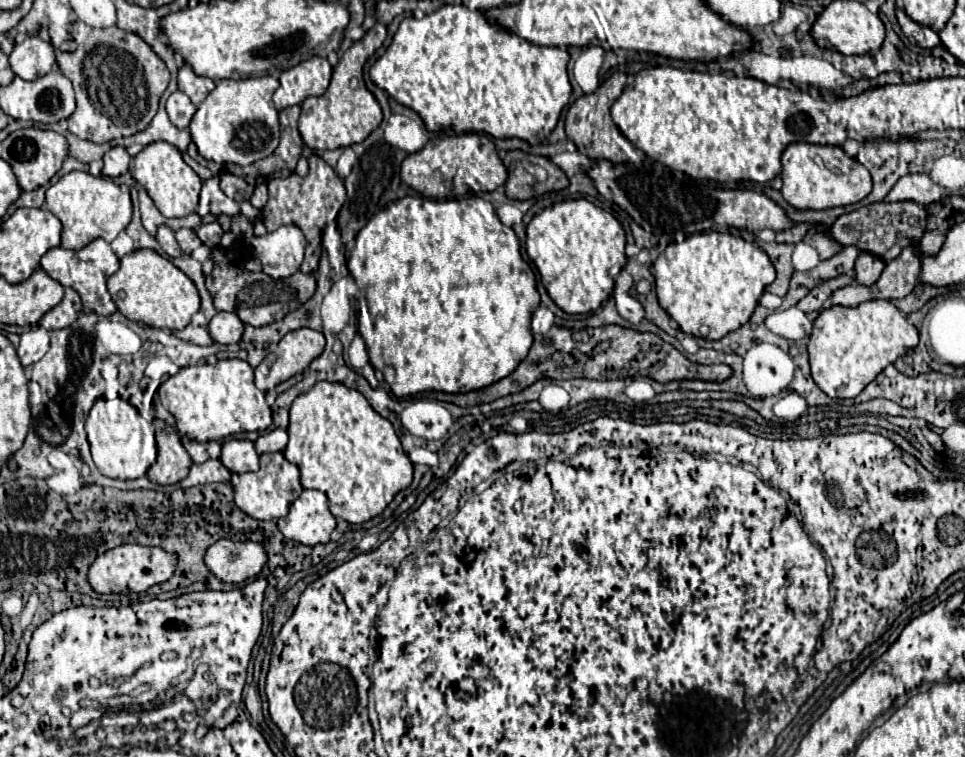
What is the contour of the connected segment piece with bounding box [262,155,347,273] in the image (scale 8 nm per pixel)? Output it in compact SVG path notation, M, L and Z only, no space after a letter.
M318 155L310 157L310 171L306 177L298 177L296 173L288 175L286 179L272 179L268 183L270 199L268 205L262 209L262 223L268 231L278 229L280 225L298 225L306 235L308 247L306 257L301 264L302 273L312 273L318 269L318 261L322 255L322 231L328 221L336 221L338 213L347 199L346 189L342 179L336 171Z

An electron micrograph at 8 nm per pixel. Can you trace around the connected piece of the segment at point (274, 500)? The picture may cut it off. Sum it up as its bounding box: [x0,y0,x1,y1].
[234,453,302,519]

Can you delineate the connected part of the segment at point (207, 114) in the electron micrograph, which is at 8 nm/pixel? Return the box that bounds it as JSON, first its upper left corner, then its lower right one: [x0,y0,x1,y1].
[190,75,280,167]

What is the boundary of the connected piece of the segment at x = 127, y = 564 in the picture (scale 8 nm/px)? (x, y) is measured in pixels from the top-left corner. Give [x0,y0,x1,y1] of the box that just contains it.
[88,545,178,593]

